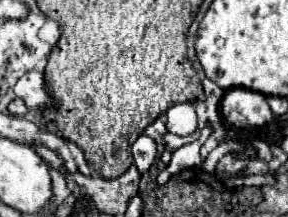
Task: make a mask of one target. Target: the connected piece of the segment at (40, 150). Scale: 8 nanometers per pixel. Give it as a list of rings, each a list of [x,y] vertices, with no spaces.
[[[35,146],[35,150],[37,150],[37,154],[39,154],[45,162],[49,162],[53,168],[57,168],[57,170],[63,168],[63,160],[61,160],[53,150],[49,150],[49,148],[45,148],[45,146]]]

